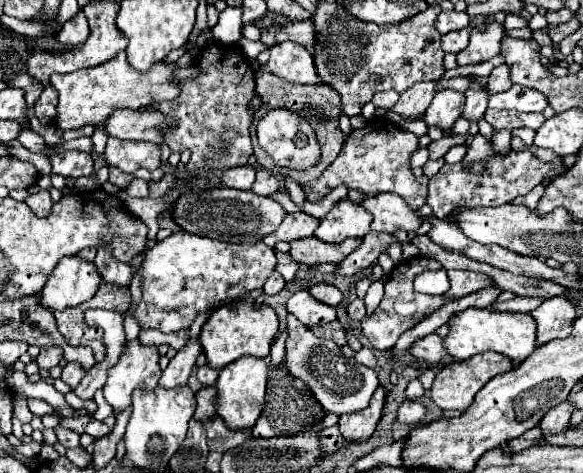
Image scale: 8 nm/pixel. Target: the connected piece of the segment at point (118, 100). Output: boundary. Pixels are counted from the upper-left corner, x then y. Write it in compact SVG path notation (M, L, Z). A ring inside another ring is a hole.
M118 52L112 60L78 70L74 74L54 74L52 86L60 92L60 102L58 102L58 118L56 126L60 130L70 130L70 128L82 128L84 124L102 124L106 122L106 116L118 108L132 108L132 110L142 110L152 102L162 102L162 100L174 100L180 92L178 80L174 78L176 64L154 64L150 72L138 72L130 68L126 60L126 52Z

